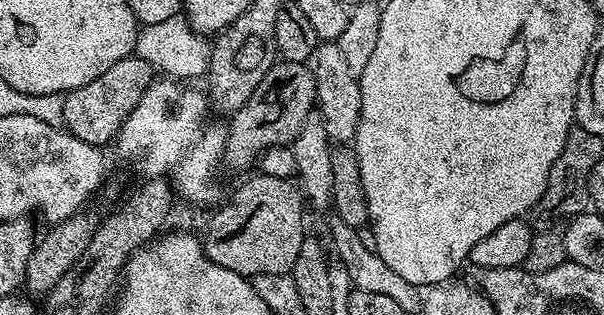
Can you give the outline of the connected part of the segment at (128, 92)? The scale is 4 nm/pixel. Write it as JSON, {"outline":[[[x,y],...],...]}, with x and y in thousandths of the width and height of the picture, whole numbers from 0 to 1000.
{"outline":[[[225,171],[190,197],[179,222],[171,222],[157,260],[144,260],[144,273],[113,295],[106,308],[103,375],[99,390],[109,419],[131,438],[141,457],[174,463],[185,448],[204,400],[204,387],[224,349],[230,311],[247,283],[257,251],[257,222],[242,190]]]}

